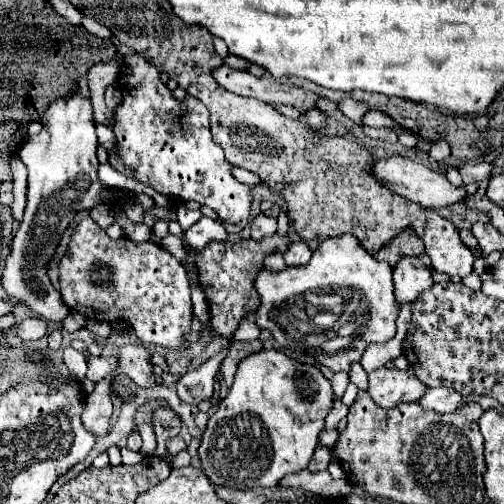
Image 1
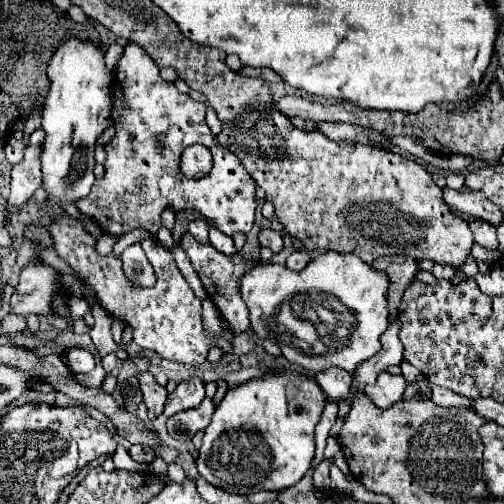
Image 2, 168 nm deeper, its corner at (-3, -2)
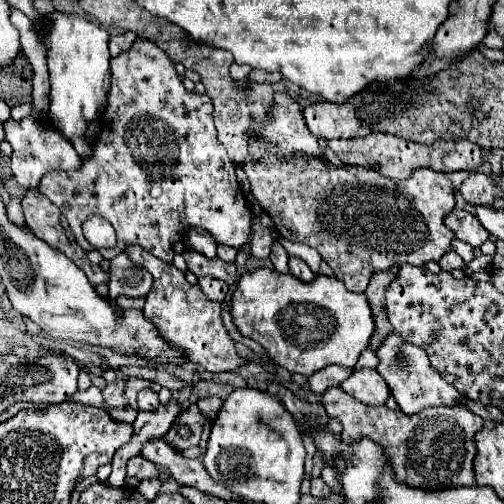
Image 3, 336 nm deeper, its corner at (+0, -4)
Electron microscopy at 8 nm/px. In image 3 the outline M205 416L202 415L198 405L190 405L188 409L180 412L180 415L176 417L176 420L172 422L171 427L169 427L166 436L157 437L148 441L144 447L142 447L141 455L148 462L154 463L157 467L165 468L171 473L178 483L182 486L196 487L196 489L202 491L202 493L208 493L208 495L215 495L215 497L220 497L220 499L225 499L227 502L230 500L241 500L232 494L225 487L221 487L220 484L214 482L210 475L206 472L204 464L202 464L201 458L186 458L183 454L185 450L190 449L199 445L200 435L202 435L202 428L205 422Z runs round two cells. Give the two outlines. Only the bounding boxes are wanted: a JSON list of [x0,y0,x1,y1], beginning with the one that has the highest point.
[[162,405,205,453],[142,437,241,502]]

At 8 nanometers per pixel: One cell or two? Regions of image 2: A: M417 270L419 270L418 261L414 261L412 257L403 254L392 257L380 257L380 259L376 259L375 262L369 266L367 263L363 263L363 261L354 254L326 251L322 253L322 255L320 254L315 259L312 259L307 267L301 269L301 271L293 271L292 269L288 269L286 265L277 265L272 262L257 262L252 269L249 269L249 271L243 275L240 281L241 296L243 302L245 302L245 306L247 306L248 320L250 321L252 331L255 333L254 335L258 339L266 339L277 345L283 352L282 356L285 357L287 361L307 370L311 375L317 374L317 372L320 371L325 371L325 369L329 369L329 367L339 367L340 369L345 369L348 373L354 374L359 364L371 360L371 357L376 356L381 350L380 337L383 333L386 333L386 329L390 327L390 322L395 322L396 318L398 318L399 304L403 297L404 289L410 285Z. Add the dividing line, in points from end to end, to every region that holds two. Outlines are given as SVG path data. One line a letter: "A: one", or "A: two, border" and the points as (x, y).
A: two, border (369, 266), (381, 271), (387, 277), (388, 288), (385, 297), (389, 322)

